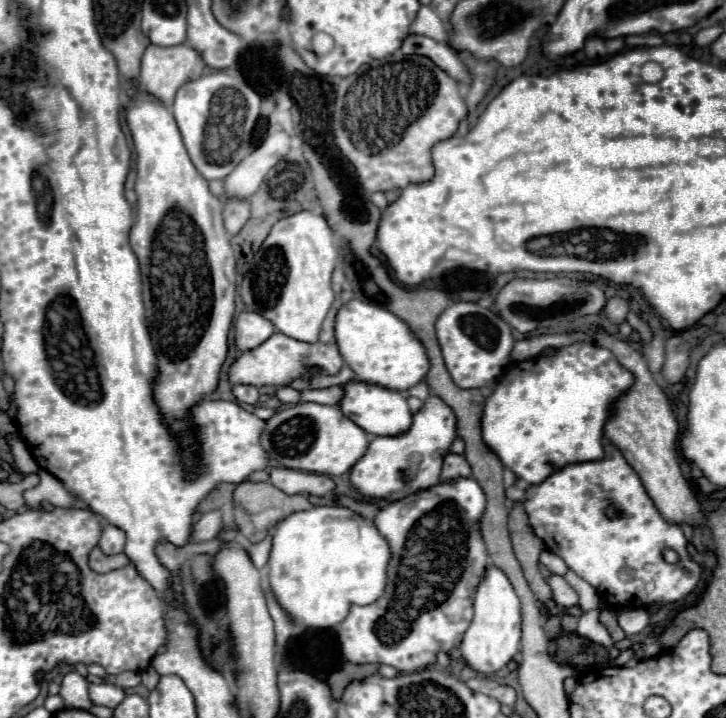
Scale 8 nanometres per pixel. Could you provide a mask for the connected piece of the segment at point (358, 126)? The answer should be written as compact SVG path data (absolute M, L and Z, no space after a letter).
M392 54L382 60L372 60L356 74L342 78L336 92L336 106L332 114L334 142L342 154L354 164L360 186L364 192L386 192L404 188L414 182L426 182L432 178L430 148L456 134L458 122L466 116L466 104L458 92L458 82L450 78L426 56Z

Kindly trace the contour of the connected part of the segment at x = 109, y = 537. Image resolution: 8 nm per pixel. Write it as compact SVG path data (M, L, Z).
M106 526L102 532L102 538L100 538L100 548L102 548L102 552L106 552L106 556L112 556L112 554L118 554L124 550L124 542L126 542L126 536L120 528Z

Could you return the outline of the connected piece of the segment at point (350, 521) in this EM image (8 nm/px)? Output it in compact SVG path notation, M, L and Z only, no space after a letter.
M314 506L276 524L268 584L294 624L332 628L348 616L354 604L374 604L382 596L388 562L390 546L372 520L344 506Z

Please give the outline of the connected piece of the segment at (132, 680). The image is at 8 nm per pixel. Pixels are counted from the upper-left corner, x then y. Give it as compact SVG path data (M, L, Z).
M122 672L118 676L106 676L106 682L120 686L120 688L134 688L140 684L140 674L138 672Z

